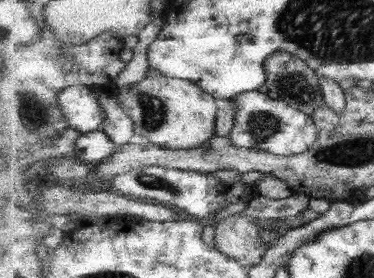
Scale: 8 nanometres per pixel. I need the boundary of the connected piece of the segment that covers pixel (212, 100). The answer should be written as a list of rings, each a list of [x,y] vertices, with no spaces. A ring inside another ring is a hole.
[[[149,69],[148,72],[147,79],[133,87],[118,87],[118,97],[124,107],[129,107],[135,133],[145,136],[151,144],[167,149],[197,149],[216,136],[219,112],[216,97],[192,81],[167,77],[157,69]]]

